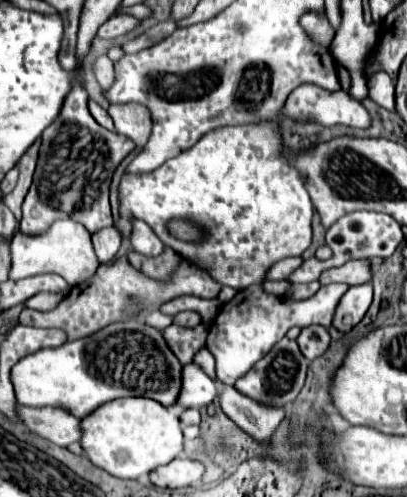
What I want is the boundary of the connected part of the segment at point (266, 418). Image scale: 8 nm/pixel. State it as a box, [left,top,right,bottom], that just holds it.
[221,387,285,439]

